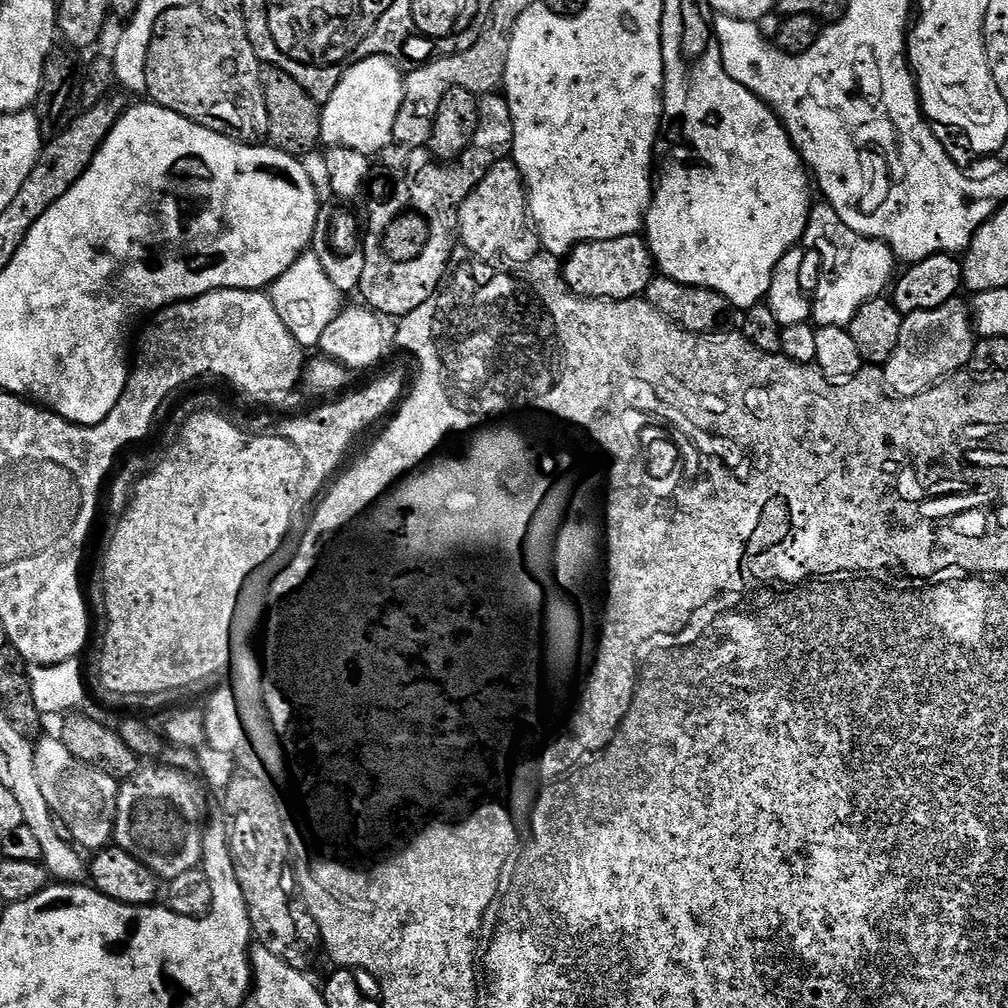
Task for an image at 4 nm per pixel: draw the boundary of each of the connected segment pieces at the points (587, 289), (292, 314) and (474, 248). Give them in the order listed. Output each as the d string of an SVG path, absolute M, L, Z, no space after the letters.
M643 235L595 240L573 248L562 264L567 288L575 296L591 300L635 300L648 291L654 275L652 252Z
M314 251L304 252L270 285L270 295L274 302L274 310L278 310L278 318L286 322L286 330L290 330L301 349L315 349L320 343L322 334L331 323L335 322L346 307L345 293L337 292L334 282L326 278L326 270L322 270L322 262Z
M512 159L499 160L474 186L474 190L462 202L460 207L460 226L458 229L458 240L461 245L464 244L473 252L475 259L480 262L493 262L492 260L501 260L504 266L519 266L529 264L535 259L541 251L540 237L536 234L536 229L528 215L528 191L524 189L524 179L518 170L518 166Z

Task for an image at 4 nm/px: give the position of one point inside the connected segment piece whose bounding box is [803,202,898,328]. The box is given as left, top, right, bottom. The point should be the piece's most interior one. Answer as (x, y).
(854, 269)

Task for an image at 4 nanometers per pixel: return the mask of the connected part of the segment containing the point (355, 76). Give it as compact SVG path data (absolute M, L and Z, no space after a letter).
M368 56L354 67L348 68L346 74L335 81L336 89L329 94L328 101L323 101L320 114L322 118L321 141L334 148L349 148L352 152L366 154L369 158L375 157L375 152L376 155L383 153L384 149L392 143L394 122L398 118L398 110L402 110L404 77L405 74L392 69L387 56Z

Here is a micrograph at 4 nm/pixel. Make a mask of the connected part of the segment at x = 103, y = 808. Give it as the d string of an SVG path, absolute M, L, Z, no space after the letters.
M41 738L35 741L33 756L38 786L63 831L81 849L99 850L109 847L114 840L118 782L74 758L74 754L70 754L70 750L66 750L66 746L58 738Z

